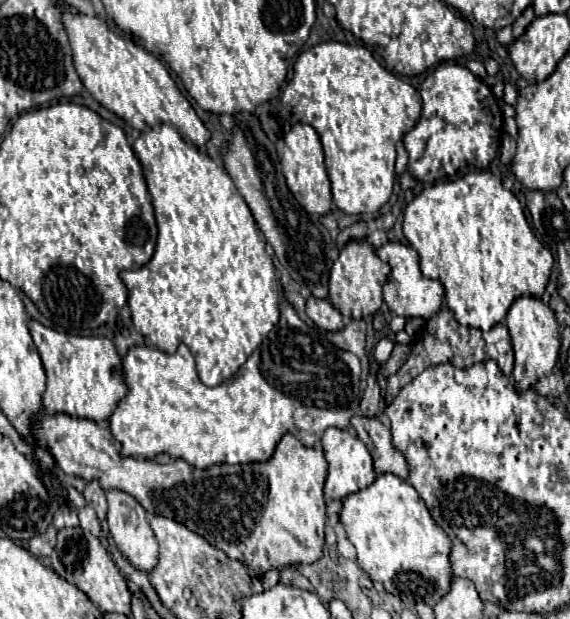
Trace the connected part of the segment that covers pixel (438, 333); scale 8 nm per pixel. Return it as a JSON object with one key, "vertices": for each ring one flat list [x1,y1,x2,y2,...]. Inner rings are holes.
{"vertices":[[442,306,440,312,426,322,424,334,422,334,420,342,416,340,416,342,412,344,410,356,408,356,408,360,402,364,402,368,400,368,396,374,388,376,388,380,386,380,386,404,390,404,390,402,394,400,394,396,396,396,406,384,410,384,410,382,412,382,424,368,428,368,428,366,436,366,436,364,446,364,446,362,448,362,448,364,452,364,452,366,456,366,456,368,470,368,472,364,476,364,476,362,480,362,480,360,486,360,486,344,480,346,480,348,478,348,478,344,484,344,482,332,478,332,476,328,470,328,470,326,460,326,460,324,454,320,452,312,450,312,446,306]]}

